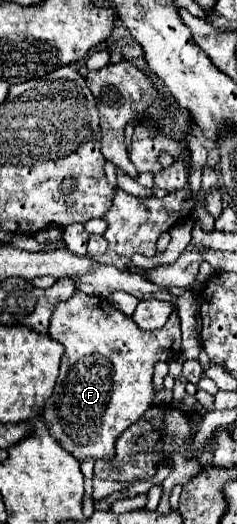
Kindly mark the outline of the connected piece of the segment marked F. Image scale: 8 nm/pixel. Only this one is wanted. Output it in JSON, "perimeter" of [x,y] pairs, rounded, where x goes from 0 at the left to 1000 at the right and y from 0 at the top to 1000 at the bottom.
{"perimeter":[[[316,555],[300,571],[249,578],[215,605],[207,643],[249,651],[274,662],[257,685],[257,708],[224,742],[224,754],[198,761],[181,781],[181,803],[232,842],[266,849],[316,876],[443,876],[460,880],[485,868],[485,842],[494,834],[561,807],[578,807],[603,788],[646,769],[646,697],[671,685],[722,689],[764,674],[759,609],[743,590],[713,605],[713,613],[654,632],[603,632],[570,620],[570,613],[519,601],[485,582],[468,582],[435,567],[359,563],[350,555]]]}

